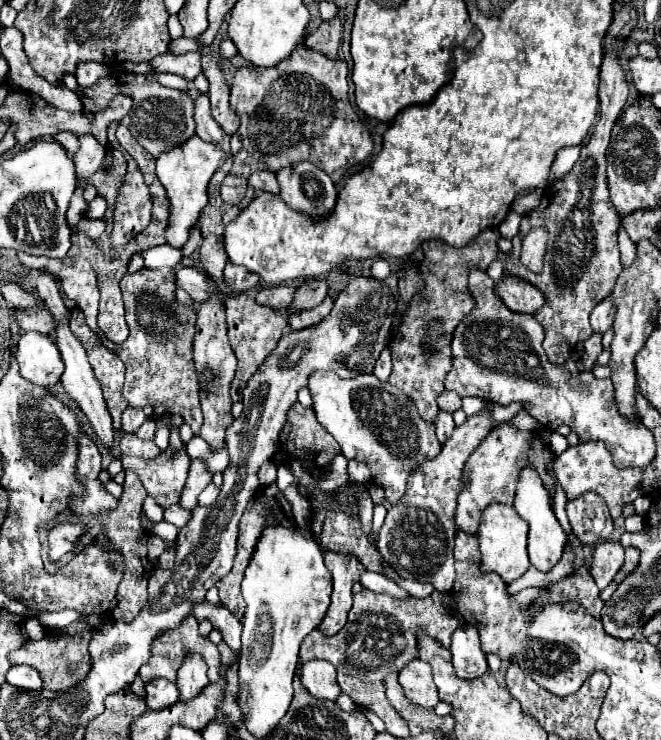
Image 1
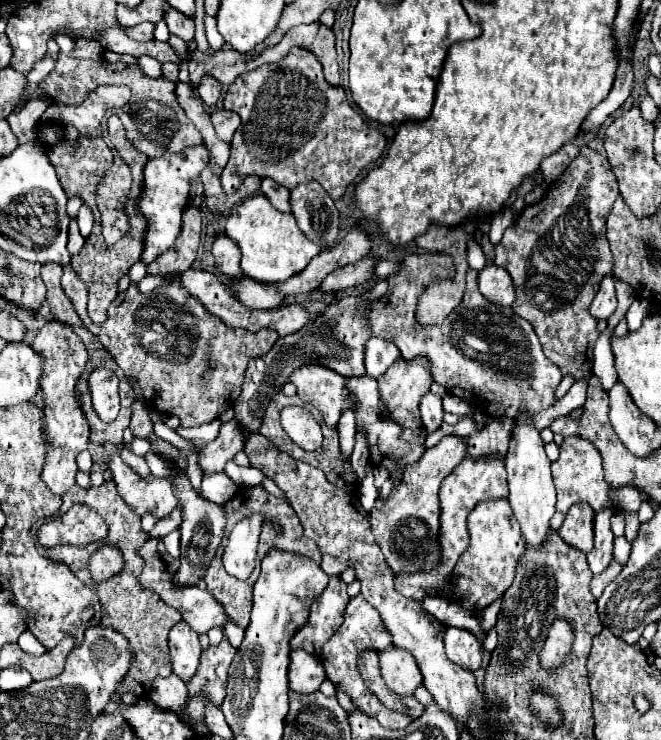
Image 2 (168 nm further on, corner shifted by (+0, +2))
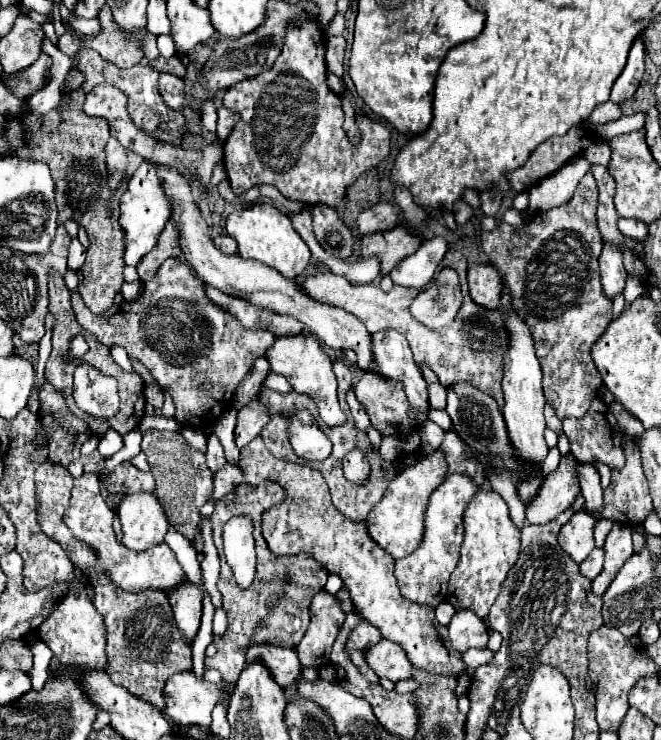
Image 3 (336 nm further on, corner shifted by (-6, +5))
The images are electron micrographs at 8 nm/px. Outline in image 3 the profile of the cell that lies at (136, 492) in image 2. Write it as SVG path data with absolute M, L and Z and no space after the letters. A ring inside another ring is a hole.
M153 492L125 496L119 506L117 514L123 526L123 544L127 548L147 550L165 538L171 524L165 516L163 504Z

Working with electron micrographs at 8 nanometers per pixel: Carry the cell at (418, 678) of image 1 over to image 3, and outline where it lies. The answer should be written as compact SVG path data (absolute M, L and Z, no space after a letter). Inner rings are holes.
M385 638L381 640L381 644L369 648L367 662L379 678L389 678L391 682L407 680L413 676L413 664L409 664L405 650Z

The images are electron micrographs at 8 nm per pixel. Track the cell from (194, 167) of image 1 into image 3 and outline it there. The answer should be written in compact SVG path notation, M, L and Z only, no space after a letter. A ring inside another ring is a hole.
M145 160L137 172L131 176L127 192L121 196L119 208L121 216L119 222L125 230L125 262L131 266L137 266L139 260L153 250L153 244L157 244L157 236L161 236L161 230L171 220L171 204L165 196L165 188L161 186L161 180L157 176L159 164Z

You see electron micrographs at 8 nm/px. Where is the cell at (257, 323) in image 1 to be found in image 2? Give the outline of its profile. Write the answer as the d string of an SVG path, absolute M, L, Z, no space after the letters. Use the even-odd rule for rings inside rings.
M71 265L63 268L61 285L71 299L85 329L101 339L105 351L125 371L135 377L145 393L145 401L153 411L177 415L181 427L195 427L217 419L239 397L245 369L251 357L267 353L279 335L271 329L257 333L247 329L227 329L227 325L205 311L181 285L179 275L171 275L169 285L161 285L147 295L147 303L139 305L135 283L115 297L105 323L93 323L87 317L87 285L75 275Z

